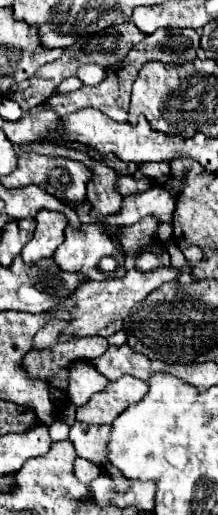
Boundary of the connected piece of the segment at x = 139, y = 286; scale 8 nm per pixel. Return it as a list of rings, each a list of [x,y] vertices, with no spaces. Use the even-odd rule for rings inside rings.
[[[156,267],[152,271],[138,271],[134,269],[134,277],[130,277],[128,285],[124,283],[124,279],[108,279],[108,281],[86,281],[82,283],[74,293],[72,293],[72,303],[76,307],[66,307],[74,319],[70,323],[62,323],[62,321],[52,321],[46,323],[34,337],[36,349],[44,349],[50,347],[52,343],[58,341],[60,335],[74,335],[74,337],[88,337],[88,335],[102,335],[102,337],[110,337],[116,331],[122,331],[122,323],[124,317],[130,313],[130,309],[140,303],[142,299],[146,299],[154,289],[158,289],[160,285],[174,281],[178,275],[182,273],[182,269],[178,267]]]

